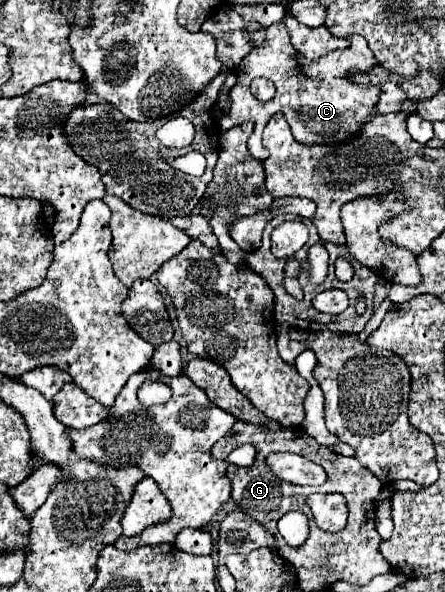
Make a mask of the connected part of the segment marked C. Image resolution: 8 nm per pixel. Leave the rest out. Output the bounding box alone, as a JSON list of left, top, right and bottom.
[218,21,378,161]

